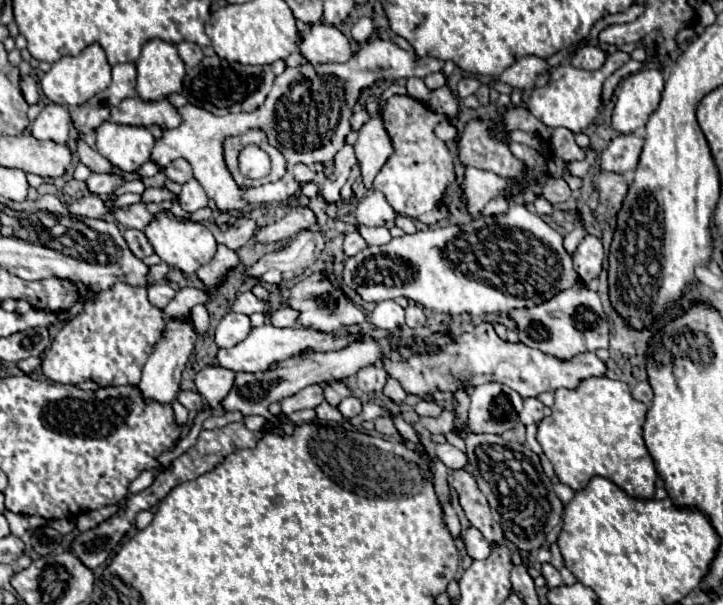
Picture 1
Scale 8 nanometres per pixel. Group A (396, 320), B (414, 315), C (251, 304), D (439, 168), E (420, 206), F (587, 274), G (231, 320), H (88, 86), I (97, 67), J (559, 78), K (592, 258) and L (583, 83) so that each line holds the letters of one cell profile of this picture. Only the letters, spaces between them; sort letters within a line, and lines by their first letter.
A
B
C
D E
F K
G
H I
J L

